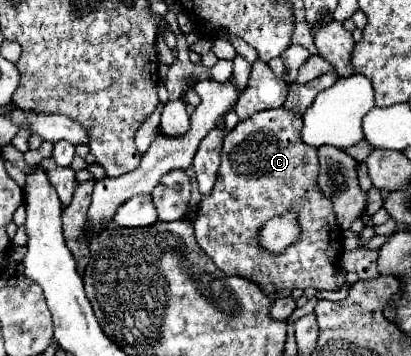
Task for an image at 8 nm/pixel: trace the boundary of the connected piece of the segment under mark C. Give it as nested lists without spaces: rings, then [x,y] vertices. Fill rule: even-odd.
[[[275,108],[257,112],[227,132],[219,178],[213,192],[203,196],[199,216],[193,222],[199,246],[219,270],[249,278],[267,294],[293,288],[339,288],[335,272],[339,268],[341,230],[335,222],[333,204],[313,186],[319,172],[317,148],[301,142],[301,126],[301,114]],[[285,210],[299,212],[301,250],[285,250],[281,256],[271,256],[259,246],[257,234],[267,220]]]

